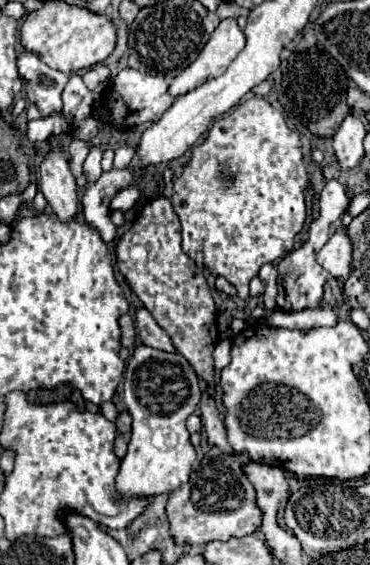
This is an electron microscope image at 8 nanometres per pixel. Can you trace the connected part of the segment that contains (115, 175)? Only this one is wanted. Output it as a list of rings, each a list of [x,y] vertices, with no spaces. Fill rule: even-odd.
[[[113,168],[109,172],[103,172],[101,178],[95,184],[91,184],[81,198],[85,222],[91,224],[93,228],[97,228],[107,244],[115,242],[115,238],[117,238],[117,228],[109,220],[109,210],[107,210],[109,198],[117,190],[129,186],[129,182],[133,182],[129,168],[123,168],[123,170]]]

